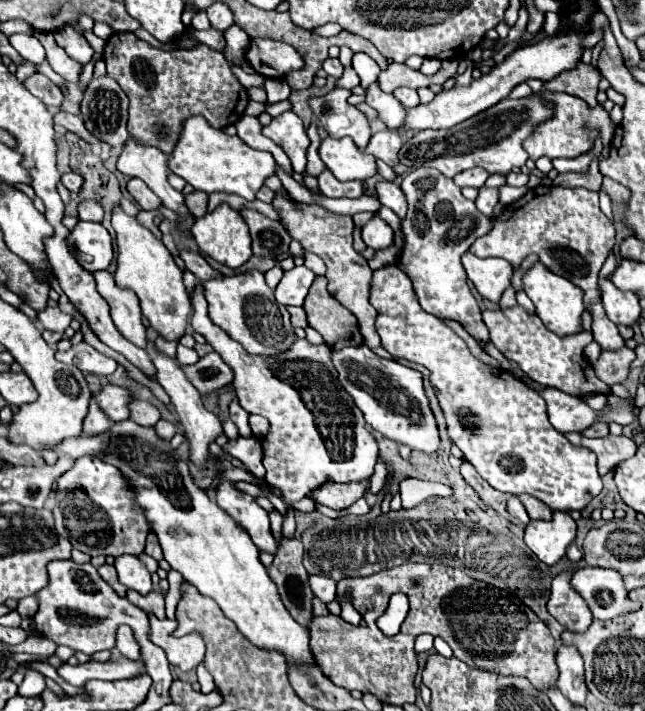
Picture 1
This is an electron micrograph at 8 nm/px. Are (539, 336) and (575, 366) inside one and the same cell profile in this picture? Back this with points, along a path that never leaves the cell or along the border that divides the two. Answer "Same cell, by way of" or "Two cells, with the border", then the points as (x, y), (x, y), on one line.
Same cell, by way of (553, 361)

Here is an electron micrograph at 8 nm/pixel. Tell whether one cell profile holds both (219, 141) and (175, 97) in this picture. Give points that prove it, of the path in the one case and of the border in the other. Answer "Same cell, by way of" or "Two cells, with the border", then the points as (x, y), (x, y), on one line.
Two cells, with the border (167, 158), (173, 153), (181, 137), (183, 124), (193, 116), (204, 116), (205, 120), (212, 127), (224, 129)

